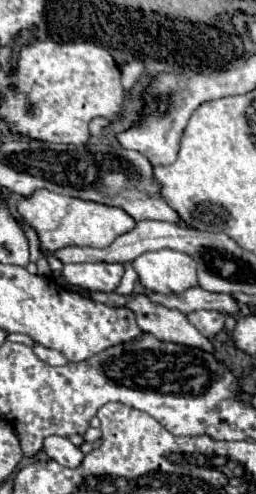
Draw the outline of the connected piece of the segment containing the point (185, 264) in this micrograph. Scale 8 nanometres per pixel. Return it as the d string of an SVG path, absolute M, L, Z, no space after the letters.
M173 249L149 251L131 261L139 283L153 293L183 293L197 285L197 265L185 253Z

